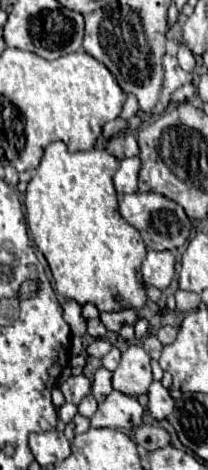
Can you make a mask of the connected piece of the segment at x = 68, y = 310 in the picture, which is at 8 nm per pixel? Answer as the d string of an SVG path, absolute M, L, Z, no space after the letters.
M65 301L65 305L63 305L63 317L69 323L73 335L79 335L81 337L87 331L87 323L85 323L85 319L81 315L81 305L79 303Z

